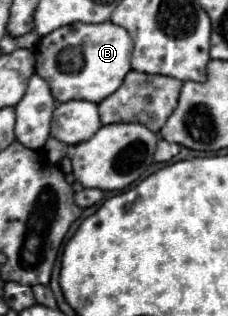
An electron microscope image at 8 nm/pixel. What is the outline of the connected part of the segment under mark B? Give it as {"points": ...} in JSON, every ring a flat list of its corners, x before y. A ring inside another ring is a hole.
{"points":[[104,22,104,24,68,24,64,28,54,30,48,36,42,36,40,42,34,48,36,52,36,74,42,76,50,90,54,100,68,102,68,100,88,100,88,102,102,102,106,96,118,90,124,76,132,70,130,68,130,56,132,56,132,44,130,36,124,28],[64,48,76,48,82,52,84,66,76,74,66,74,58,70,58,54]]}

